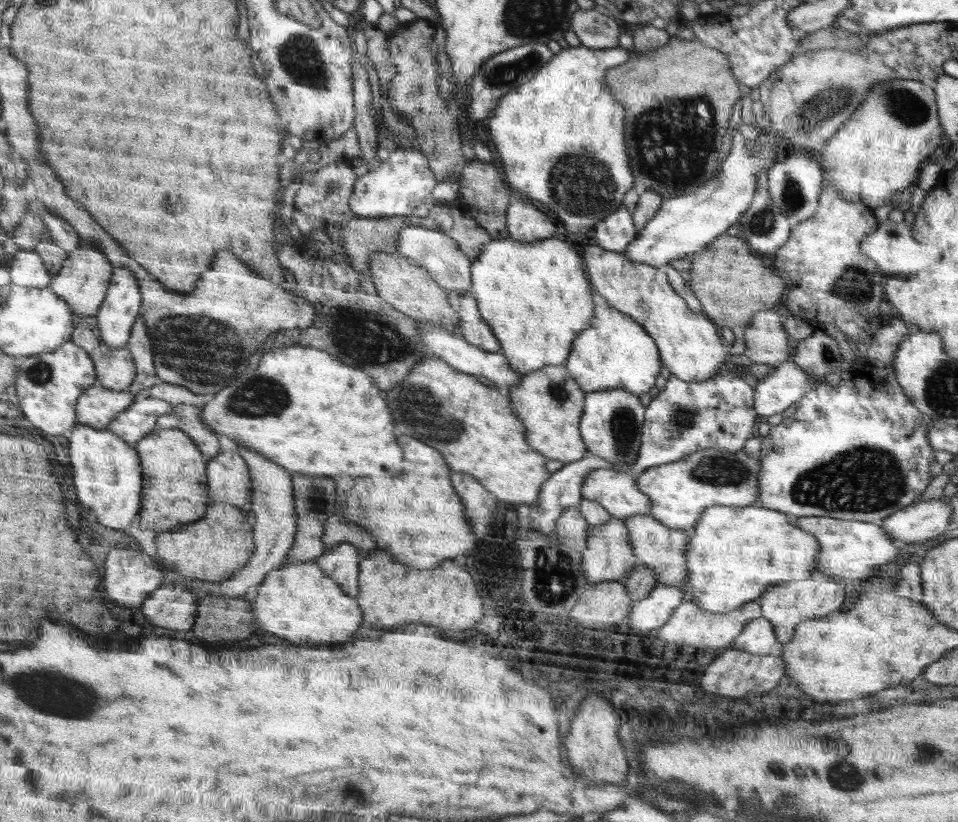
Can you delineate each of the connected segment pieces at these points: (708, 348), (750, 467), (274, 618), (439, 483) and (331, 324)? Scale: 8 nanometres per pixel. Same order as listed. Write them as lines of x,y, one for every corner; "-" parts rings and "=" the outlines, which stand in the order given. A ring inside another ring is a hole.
596,243
583,248
585,255
586,270
589,271
589,278
598,291
598,297
608,306
630,315
630,318
641,323
645,330
655,339
666,368
676,378
686,381
708,381
718,372
720,364
726,362
726,350
722,346
722,340
718,342
718,328
713,319
708,320
702,313
689,309
685,299
673,289
664,274
660,274
655,266
642,263
631,263
625,255
605,250
=
710,448
690,454
680,461
670,465
660,465
636,476
638,487
649,495
653,501
652,514
654,518
666,526
674,528
691,529
702,518
705,510
714,505
722,506
746,506
754,504
760,494
760,479
758,474
761,470
760,457
750,457
744,450
730,452
729,450
=
315,560
284,564
269,572
252,602
253,612
258,614
258,626
278,638
290,640
296,646
344,642
362,624
362,612
356,600
348,598
339,583
325,574
=
398,436
398,442
406,446
406,458
416,458
416,466
402,472
402,476
384,482
372,478
338,476
338,508
342,517
366,528
378,542
380,550
390,550
393,558
406,566
430,570
436,568
436,564
468,553
476,542
476,534
470,527
462,498
452,488
452,474
446,466
446,460
434,448
414,438
-
356,494
358,506
348,506
348,500
354,500
-
342,504
346,504
346,508
342,508
=
288,238
287,242
280,246
278,255
282,266
295,276
296,286
290,290
294,295
300,295
312,302
317,309
318,318
314,320
314,326
294,330
296,340
282,340
282,348
300,344
300,346
318,346
320,350
330,350
330,354
338,354
338,358
342,358
342,362
346,362
348,366
358,366
360,370
366,370
366,374
374,374
374,382
378,382
382,390
392,388
408,372
412,372
420,362
432,356
425,347
425,343
421,342
418,323
386,302
378,293
375,284
372,284
368,278
364,278
364,271
362,274
356,272
356,268
348,260
349,254
344,247
328,240
328,243
316,242
314,248
306,248
304,244
293,244
293,240
-
360,282
362,282
362,320
364,320
362,332
360,332

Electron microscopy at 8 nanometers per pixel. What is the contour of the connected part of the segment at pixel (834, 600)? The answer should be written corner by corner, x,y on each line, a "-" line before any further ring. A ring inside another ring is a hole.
810,579
809,581
790,581
774,585
760,597
757,602
761,604
761,616
770,621
775,631
776,640
782,644
792,640
793,634
796,633
797,627
804,621
816,619
816,616
828,616
828,612
840,608
844,590
840,586
830,588
828,581
-
828,604
828,610
824,612
822,606

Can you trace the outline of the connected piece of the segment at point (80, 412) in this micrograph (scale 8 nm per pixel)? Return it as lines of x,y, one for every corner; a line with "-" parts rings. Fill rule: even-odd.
95,384
86,390
76,406
77,424
89,424
98,430
104,429
135,400
137,396
128,390
112,391

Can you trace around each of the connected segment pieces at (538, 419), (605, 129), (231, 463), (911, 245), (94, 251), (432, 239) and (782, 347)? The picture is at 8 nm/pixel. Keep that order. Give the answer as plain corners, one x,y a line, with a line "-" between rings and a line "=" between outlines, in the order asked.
558,365
545,366
544,369
525,374
521,384
512,388
508,397
526,426
526,441
529,446
550,460
570,464
580,461
587,453
579,431
585,394
580,383
569,374
568,367
=
586,46
570,47
562,49
556,53
542,68
536,71
536,74
522,86
519,86
515,91
507,92
500,97
496,109
493,111
490,118
484,122
484,128
490,132
492,142
496,147
496,152
500,156
500,160
504,166
504,174
506,175
506,182
520,192
526,198
532,198
534,202
540,202
544,206
549,206
548,212
550,216
554,216
556,220
560,220
560,224
564,224
564,228
568,232
586,232
590,230
596,222
600,222
606,218
608,214
612,214
623,205
622,198
629,190
633,188
632,172
628,166
628,156
626,156
626,142
624,142
624,106
620,104
610,92
607,85
605,74
609,68
614,68
624,65
630,58
629,51
621,46
607,49
591,49
=
234,450
220,451
208,467
210,498
242,506
253,514
253,475
241,454
=
882,221
872,234
865,236
864,240
866,242
862,242
862,252
865,252
866,257
874,261
885,275
911,275
932,264
936,258
940,258
934,246
918,244
916,239
912,238
911,227
901,222
=
80,239
78,249
69,252
68,259
64,260
60,270
51,277
48,287
70,303
70,307
74,311
74,318
95,316
98,309
101,308
102,301
108,296
113,269
112,263
106,259
102,248
=
411,226
402,230
398,241
399,245
396,254
409,258
418,266
425,267
446,292
450,290
460,293
470,292
472,288
473,260
460,250
458,244
453,238
450,238
450,235
438,229
=
777,308
755,313
750,326
745,326
741,333
746,346
744,354
754,364
780,366
789,358
793,351
788,346
788,334
780,322
780,314

